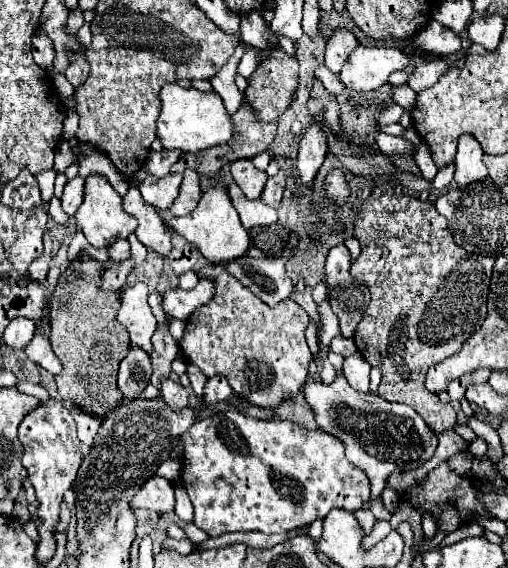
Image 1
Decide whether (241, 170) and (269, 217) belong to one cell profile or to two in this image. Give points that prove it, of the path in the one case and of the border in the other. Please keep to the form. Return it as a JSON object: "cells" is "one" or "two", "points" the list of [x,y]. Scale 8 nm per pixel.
{"cells":"two","points":[[232,184],[238,185],[242,189],[242,192],[244,192],[244,194],[250,200],[260,199]]}

